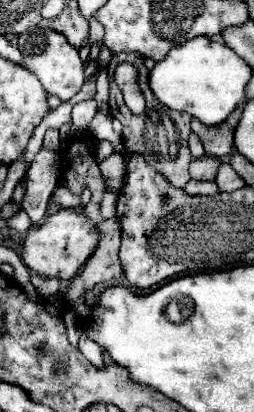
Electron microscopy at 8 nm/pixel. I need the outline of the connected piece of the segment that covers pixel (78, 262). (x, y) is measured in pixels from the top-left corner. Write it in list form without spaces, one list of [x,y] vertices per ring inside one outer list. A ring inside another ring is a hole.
[[[60,209],[58,213],[46,217],[42,225],[30,227],[30,235],[22,243],[20,257],[30,271],[42,277],[56,277],[70,281],[78,273],[78,269],[86,263],[86,259],[94,253],[96,245],[98,233],[94,223],[76,209]]]

